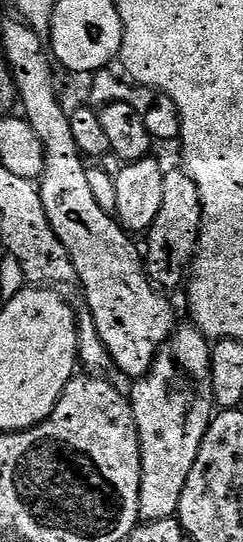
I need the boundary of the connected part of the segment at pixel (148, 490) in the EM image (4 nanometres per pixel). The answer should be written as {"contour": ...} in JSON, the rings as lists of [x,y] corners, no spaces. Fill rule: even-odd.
{"contour":[[[179,325],[172,330],[146,370],[134,380],[131,395],[129,391],[129,410],[139,439],[139,518],[144,524],[170,519],[178,512],[181,489],[185,489],[189,469],[197,461],[201,441],[213,418],[213,400],[209,394],[212,344],[197,327],[186,326]]]}

